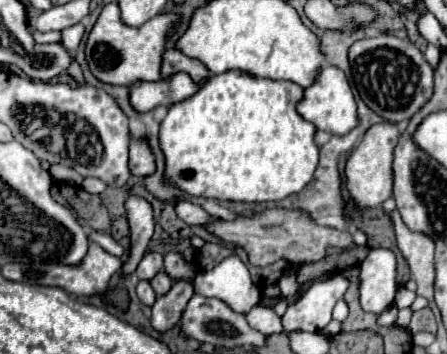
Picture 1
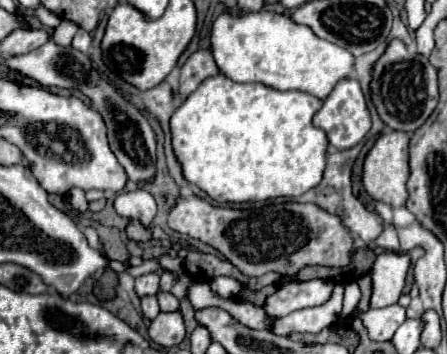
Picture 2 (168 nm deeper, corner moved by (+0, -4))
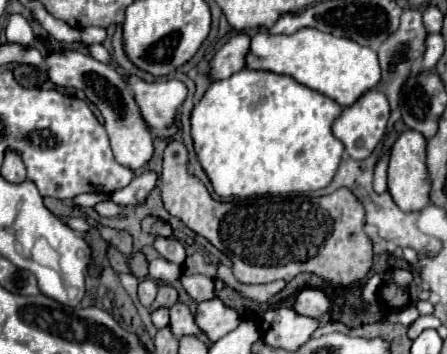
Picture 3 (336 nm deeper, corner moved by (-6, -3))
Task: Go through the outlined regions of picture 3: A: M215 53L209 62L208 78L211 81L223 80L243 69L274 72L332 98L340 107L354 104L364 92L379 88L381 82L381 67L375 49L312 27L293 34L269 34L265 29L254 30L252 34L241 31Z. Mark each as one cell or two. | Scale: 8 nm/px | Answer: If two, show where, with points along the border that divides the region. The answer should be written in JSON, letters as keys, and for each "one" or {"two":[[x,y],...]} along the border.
{"A":{"two":[[251,34],[244,57],[245,68]]}}

